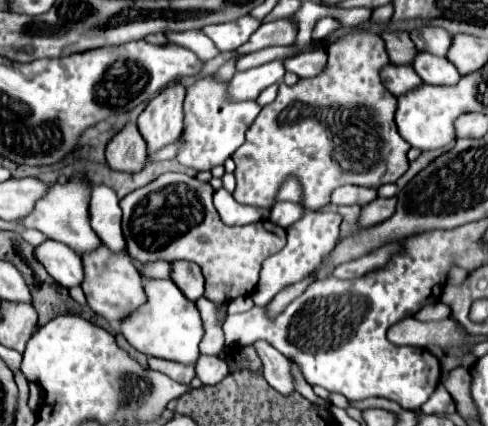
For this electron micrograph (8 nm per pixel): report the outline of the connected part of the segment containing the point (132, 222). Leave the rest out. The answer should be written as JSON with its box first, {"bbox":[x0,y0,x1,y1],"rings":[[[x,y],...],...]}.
{"bbox":[121,172,287,322],"rings":[[[169,172],[161,174],[147,186],[141,186],[127,194],[121,200],[123,210],[123,236],[127,242],[127,252],[139,260],[139,262],[153,262],[153,260],[191,260],[201,266],[205,276],[205,298],[215,302],[219,306],[219,322],[225,322],[227,306],[231,300],[239,296],[249,296],[257,282],[259,282],[259,270],[265,258],[271,254],[277,254],[285,248],[287,236],[285,230],[269,220],[255,222],[249,226],[227,226],[221,222],[215,206],[213,206],[213,188],[207,182],[199,182],[197,178],[191,178],[181,172]]]}

